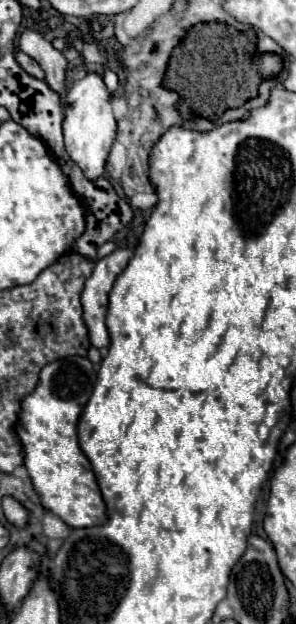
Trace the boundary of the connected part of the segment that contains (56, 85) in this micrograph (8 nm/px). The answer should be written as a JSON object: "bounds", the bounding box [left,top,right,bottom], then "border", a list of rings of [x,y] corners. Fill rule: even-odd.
{"bounds":[19,29,67,97],"border":[[[31,29],[19,35],[19,49],[39,63],[39,67],[45,71],[45,83],[63,97],[67,59],[47,39],[43,39],[37,31],[31,31]]]}

